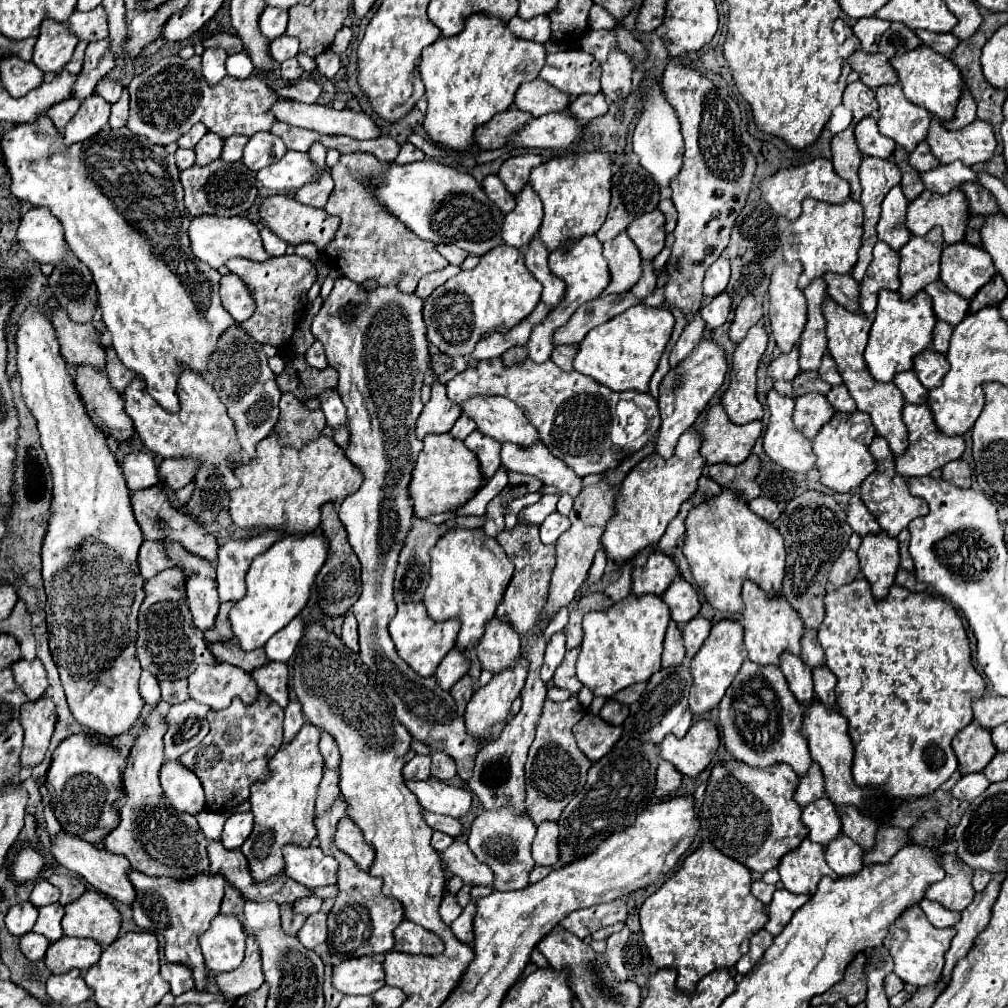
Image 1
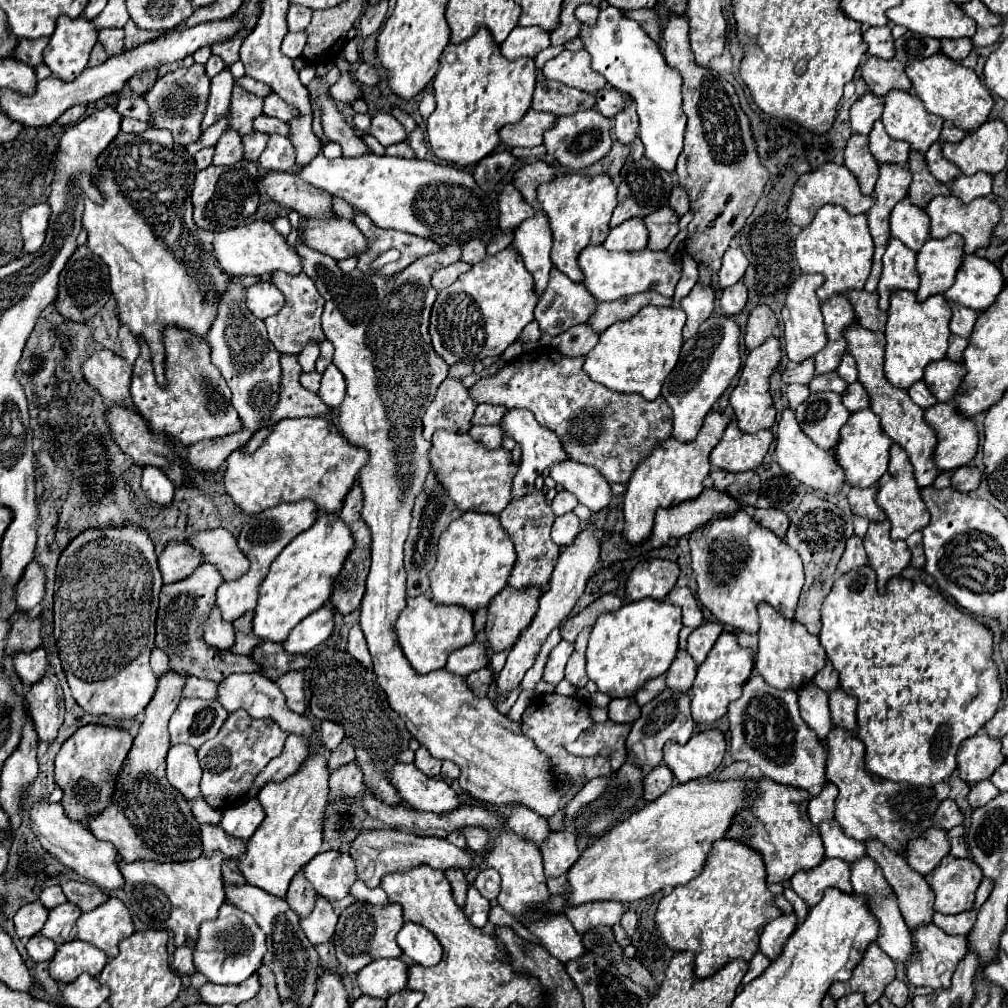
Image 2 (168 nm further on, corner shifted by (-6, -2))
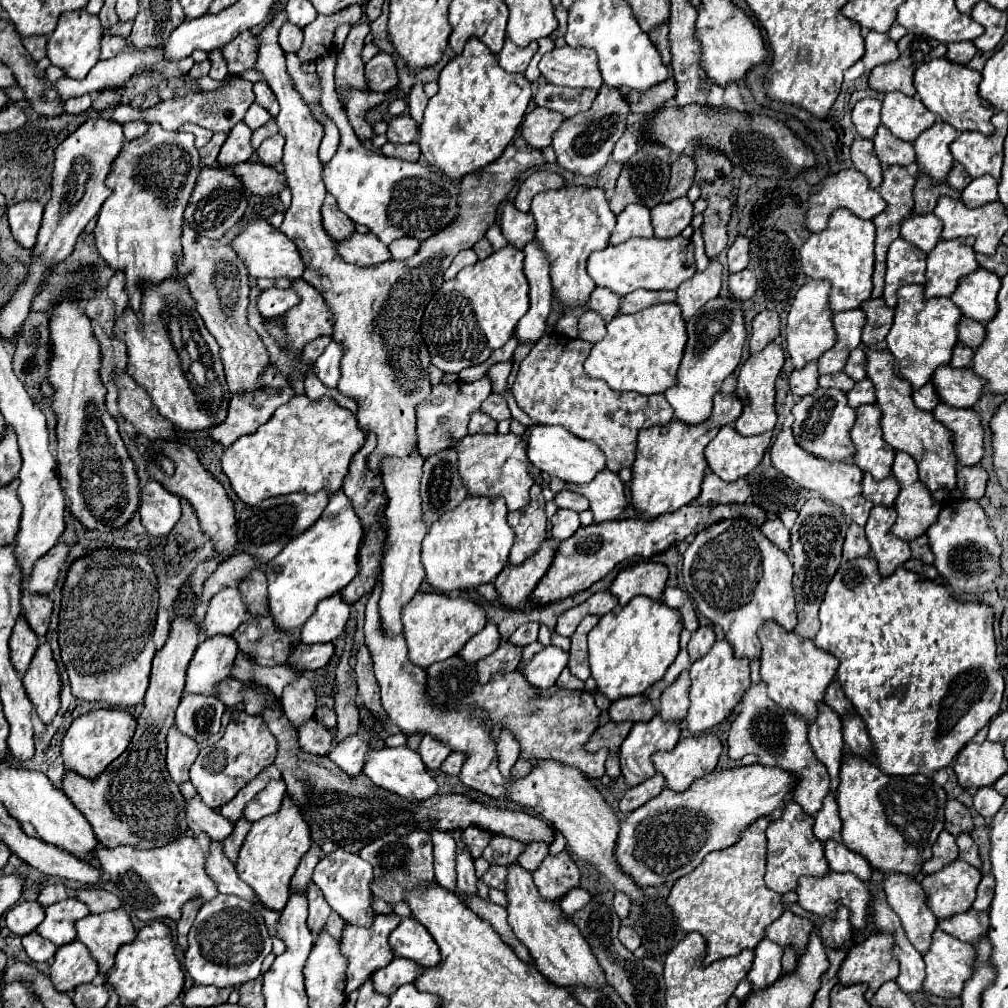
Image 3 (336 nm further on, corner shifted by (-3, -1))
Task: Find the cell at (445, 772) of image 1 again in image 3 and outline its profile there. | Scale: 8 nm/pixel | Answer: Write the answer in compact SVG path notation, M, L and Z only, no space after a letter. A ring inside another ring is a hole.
M451 752L451 756L441 764L441 770L445 772L445 774L451 774L451 776L459 776L459 772L461 772L461 766L463 766L463 762L465 762L465 754L463 752Z

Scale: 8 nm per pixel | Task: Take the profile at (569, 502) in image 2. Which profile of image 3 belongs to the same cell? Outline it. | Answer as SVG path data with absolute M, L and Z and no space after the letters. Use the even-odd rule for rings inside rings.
M563 490L563 492L557 494L555 504L559 508L571 508L575 512L583 512L583 510L589 508L589 500L585 500L585 496L581 496L577 492L567 492L567 490Z

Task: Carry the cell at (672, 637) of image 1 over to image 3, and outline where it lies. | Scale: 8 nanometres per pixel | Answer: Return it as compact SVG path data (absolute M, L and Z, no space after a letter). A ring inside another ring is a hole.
M681 672L681 676L663 692L659 702L659 714L665 722L681 724L689 710L689 672Z

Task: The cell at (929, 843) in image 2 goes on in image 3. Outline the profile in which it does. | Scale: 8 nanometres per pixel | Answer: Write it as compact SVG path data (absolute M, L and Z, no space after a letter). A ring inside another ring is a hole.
M941 832L933 846L933 858L927 860L923 866L923 874L933 874L943 866L955 862L957 858L959 858L959 848L955 844L955 836L951 836L949 832Z

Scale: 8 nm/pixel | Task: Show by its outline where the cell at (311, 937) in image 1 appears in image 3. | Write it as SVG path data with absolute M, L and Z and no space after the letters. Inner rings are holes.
M309 882L307 886L307 898L309 898L309 920L307 926L313 934L319 934L325 928L325 922L331 914L329 904L325 904L325 898L321 896L321 892L317 892L317 886Z

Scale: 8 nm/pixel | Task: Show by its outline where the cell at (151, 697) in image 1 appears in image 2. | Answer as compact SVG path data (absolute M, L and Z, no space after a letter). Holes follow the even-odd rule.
M154 649L150 655L150 669L154 671L156 677L162 677L166 671L170 671L168 665L168 655L162 649Z

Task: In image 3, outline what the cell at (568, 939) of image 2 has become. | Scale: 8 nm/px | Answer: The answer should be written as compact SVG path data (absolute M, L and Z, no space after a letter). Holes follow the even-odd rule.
M517 862L509 864L507 874L507 912L509 912L509 924L515 932L515 936L529 948L529 954L533 956L535 968L549 980L553 986L559 988L589 988L589 986L605 986L605 972L601 970L593 950L583 940L581 932L573 926L571 920L561 918L559 904L541 900L531 872L525 872Z

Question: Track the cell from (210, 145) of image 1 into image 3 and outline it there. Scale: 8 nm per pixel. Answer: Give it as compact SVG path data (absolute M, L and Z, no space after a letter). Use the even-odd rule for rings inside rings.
M243 122L235 124L229 132L229 138L225 140L221 152L219 152L219 164L227 166L227 164L239 164L239 162L247 162L253 156L253 146L251 146L251 134L253 130L249 126L245 126Z

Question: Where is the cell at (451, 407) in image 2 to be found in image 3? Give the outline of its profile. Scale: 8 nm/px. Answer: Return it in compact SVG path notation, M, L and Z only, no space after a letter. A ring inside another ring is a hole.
M485 376L477 382L457 380L453 384L437 384L433 386L427 400L417 406L417 436L419 436L419 452L423 458L437 454L443 448L451 448L455 440L467 436L469 416L481 406L481 402L491 394L491 380ZM445 418L445 422L441 422Z

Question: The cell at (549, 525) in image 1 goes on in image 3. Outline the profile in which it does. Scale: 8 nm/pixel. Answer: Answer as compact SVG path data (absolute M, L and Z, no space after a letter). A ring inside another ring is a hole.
M557 510L551 518L551 536L557 542L563 542L565 538L573 536L579 528L579 514L573 510Z

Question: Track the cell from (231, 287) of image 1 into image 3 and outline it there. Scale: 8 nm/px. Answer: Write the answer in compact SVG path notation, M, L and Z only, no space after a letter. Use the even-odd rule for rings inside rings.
M269 288L269 290L263 290L263 294L259 296L257 308L263 316L275 318L275 316L283 316L283 312L291 310L299 302L301 302L301 298L297 296L297 292L293 288L289 288L289 290Z

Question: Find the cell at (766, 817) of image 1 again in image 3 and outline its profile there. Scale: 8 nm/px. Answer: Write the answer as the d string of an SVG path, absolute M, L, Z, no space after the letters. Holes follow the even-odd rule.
M793 800L785 804L781 816L777 816L767 828L769 852L767 852L767 874L765 884L779 894L791 892L797 888L799 876L821 878L829 874L829 866L823 854L823 844L813 836L813 816L807 816L801 806Z

